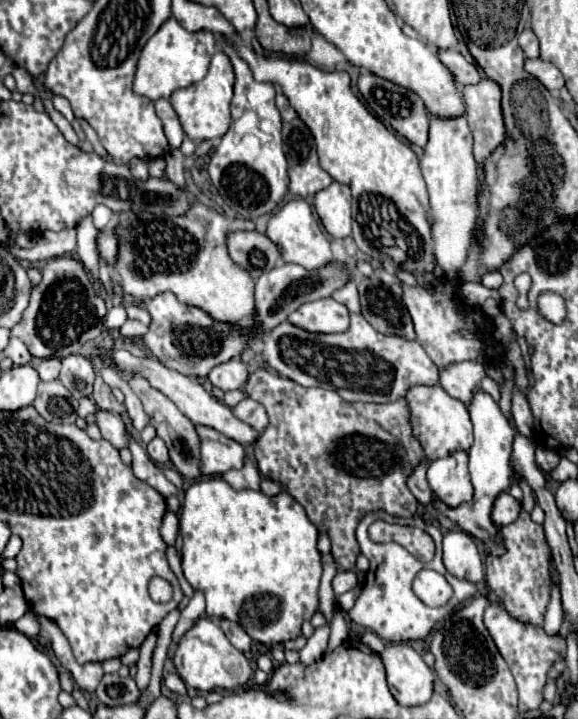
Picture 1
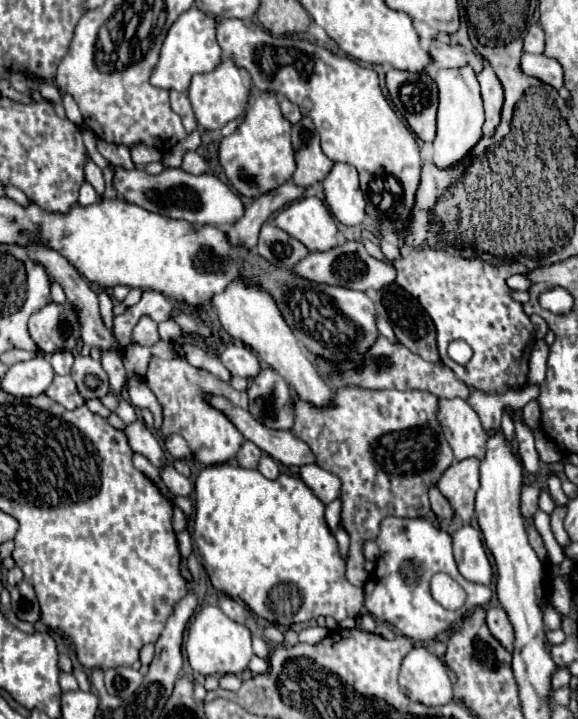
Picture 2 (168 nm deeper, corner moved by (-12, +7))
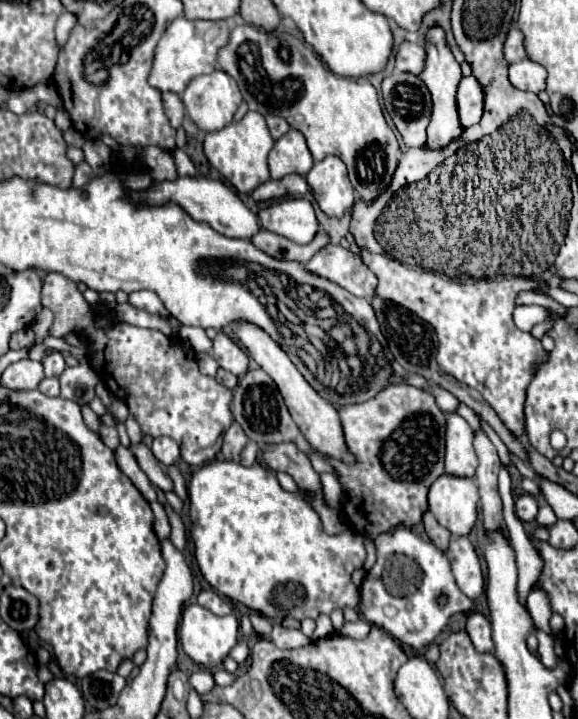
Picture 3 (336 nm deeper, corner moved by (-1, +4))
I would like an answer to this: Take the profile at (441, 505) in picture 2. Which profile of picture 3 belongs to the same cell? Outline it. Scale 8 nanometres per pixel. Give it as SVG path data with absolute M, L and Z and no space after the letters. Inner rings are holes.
M429 511L423 515L423 525L425 525L425 531L431 537L431 541L437 543L437 547L441 547L441 551L445 551L445 547L447 547L447 543L451 539L451 533L445 527L441 527L437 523L437 519Z

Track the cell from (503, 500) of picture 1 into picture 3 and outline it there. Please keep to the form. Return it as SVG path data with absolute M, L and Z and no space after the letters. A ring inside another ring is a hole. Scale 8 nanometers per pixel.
M523 493L517 501L515 501L515 515L521 519L521 521L535 521L535 515L537 515L537 499L529 493Z

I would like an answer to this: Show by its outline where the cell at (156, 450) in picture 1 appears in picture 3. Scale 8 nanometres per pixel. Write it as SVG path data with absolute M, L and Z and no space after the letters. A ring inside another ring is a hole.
M169 437L153 439L151 451L163 465L173 465L179 459L179 445Z

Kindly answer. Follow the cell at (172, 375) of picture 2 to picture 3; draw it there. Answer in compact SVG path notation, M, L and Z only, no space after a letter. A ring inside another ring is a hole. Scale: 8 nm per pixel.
M49 273L43 281L43 305L55 315L51 335L65 337L67 333L83 333L91 337L89 353L101 381L113 395L125 399L129 411L141 425L143 435L167 435L181 447L181 459L189 465L203 465L215 457L217 451L205 451L219 443L223 431L233 423L231 397L233 393L219 385L213 377L199 371L195 351L175 337L167 337L157 329L141 329L129 323L103 317L77 291L77 283L61 273Z

